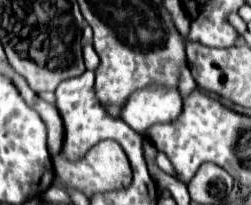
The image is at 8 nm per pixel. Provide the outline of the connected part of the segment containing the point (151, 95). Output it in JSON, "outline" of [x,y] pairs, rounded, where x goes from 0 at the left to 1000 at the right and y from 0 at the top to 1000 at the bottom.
{"outline":[[[598,410],[598,429],[566,429],[566,449],[534,449],[534,468],[518,468],[486,517],[478,576],[574,663],[582,624],[629,595],[685,595],[709,576],[717,537],[725,478],[701,429],[629,429],[629,410]]]}

